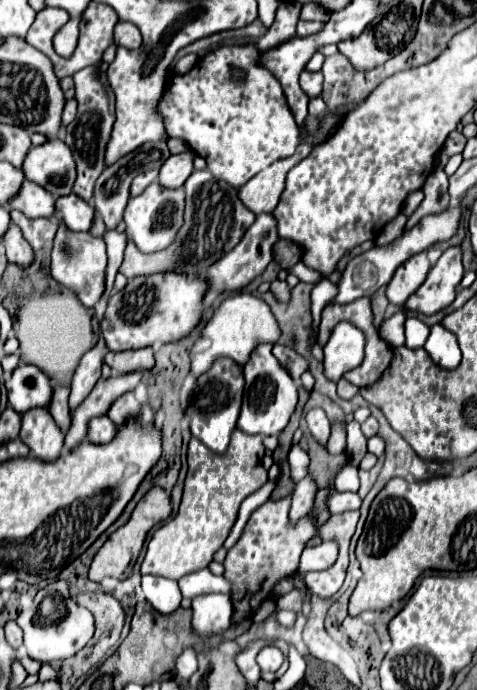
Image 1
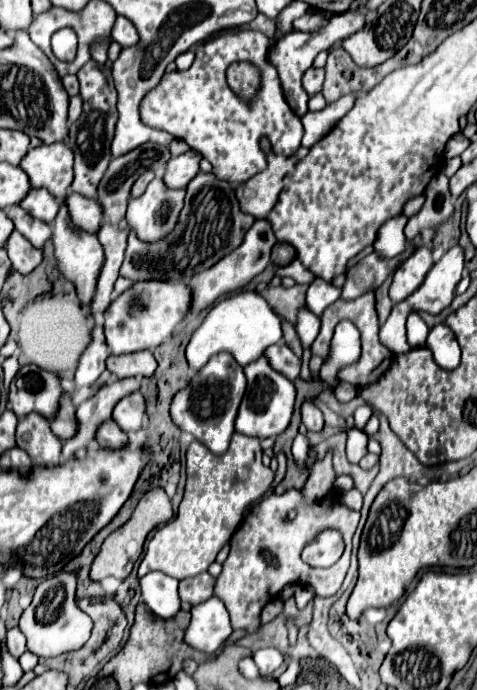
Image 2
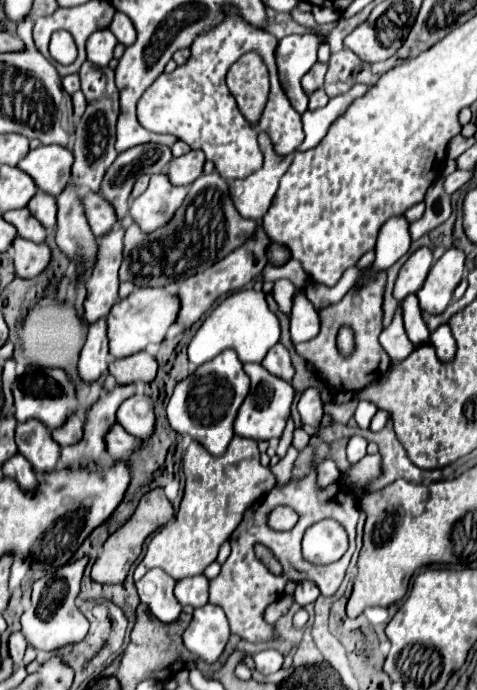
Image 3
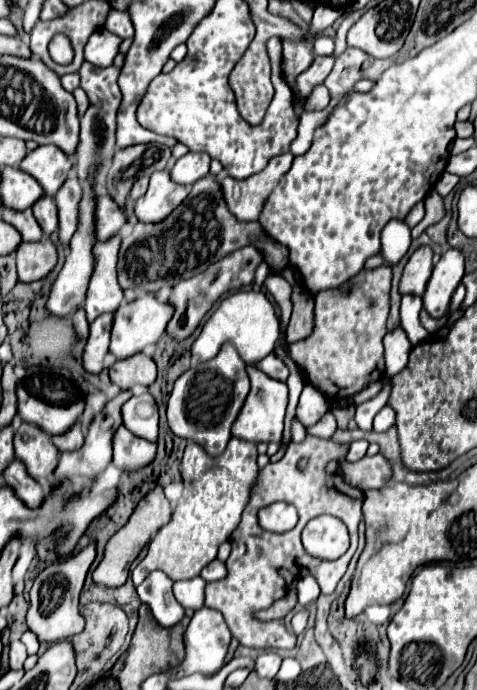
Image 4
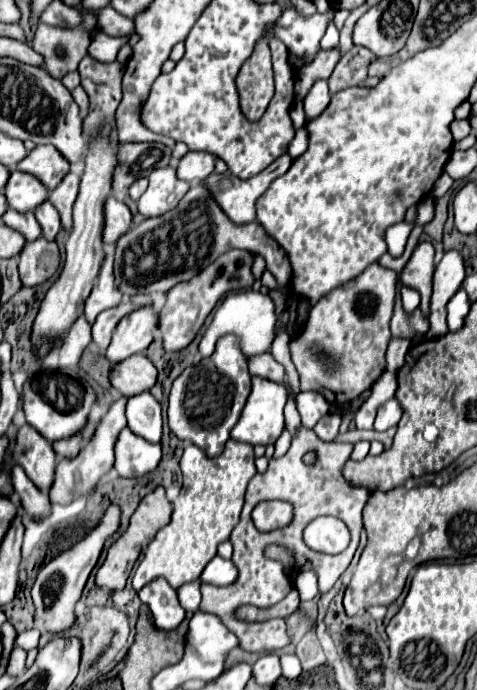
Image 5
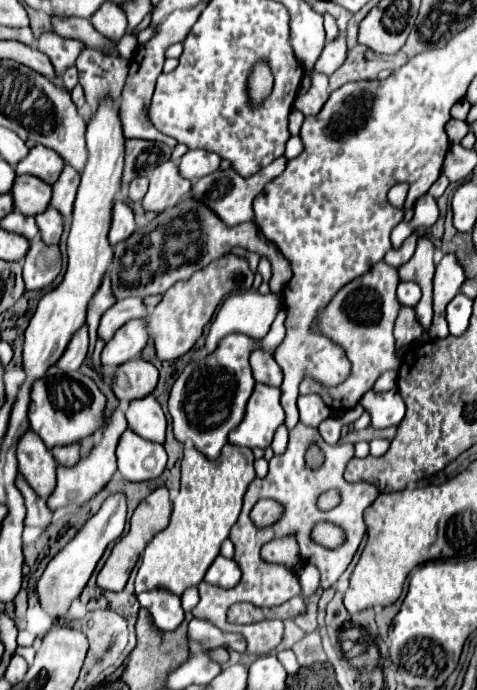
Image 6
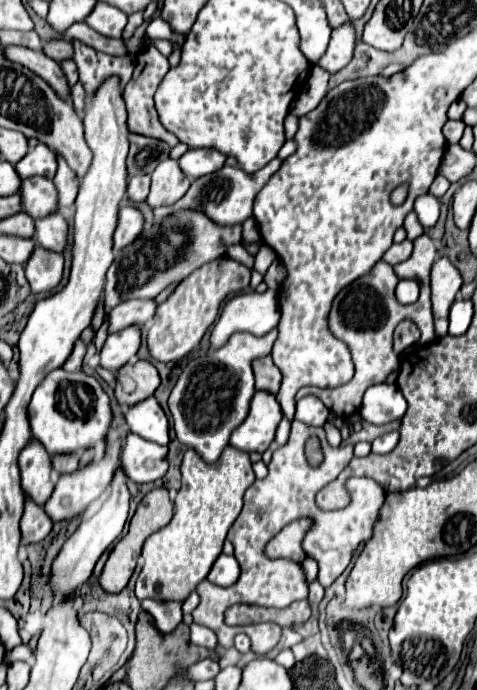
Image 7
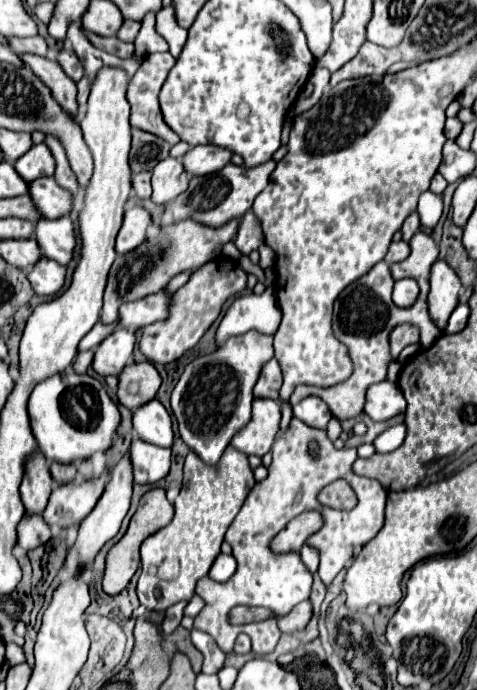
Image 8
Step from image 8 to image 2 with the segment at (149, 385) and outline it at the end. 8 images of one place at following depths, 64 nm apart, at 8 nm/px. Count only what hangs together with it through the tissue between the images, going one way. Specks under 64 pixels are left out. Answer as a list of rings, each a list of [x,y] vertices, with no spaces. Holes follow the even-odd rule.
[[[140,350],[124,356],[108,356],[106,366],[116,378],[146,378],[156,370],[156,360],[150,350]]]

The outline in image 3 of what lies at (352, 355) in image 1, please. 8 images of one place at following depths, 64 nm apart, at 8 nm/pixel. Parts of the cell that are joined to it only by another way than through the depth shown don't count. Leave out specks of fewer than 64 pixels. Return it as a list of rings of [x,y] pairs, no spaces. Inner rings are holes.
[[[348,326],[340,328],[338,338],[336,338],[336,346],[338,346],[338,352],[342,356],[350,356],[354,352],[354,332],[352,332],[352,328],[348,328]]]

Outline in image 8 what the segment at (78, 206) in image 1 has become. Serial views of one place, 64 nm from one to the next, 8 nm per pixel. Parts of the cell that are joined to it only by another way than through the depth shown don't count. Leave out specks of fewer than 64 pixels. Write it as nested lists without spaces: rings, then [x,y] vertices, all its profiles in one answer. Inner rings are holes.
[[[140,206],[126,208],[124,222],[122,222],[122,228],[116,238],[116,252],[126,254],[126,252],[138,248],[146,240],[148,224],[150,224],[150,214],[144,208],[140,208]]]

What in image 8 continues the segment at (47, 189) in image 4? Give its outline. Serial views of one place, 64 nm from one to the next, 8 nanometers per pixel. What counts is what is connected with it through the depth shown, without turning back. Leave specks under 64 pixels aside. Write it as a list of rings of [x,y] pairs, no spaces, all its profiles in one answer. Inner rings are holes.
[[[42,142],[32,146],[20,160],[16,160],[14,168],[26,182],[32,182],[40,176],[52,176],[54,156],[48,152],[48,146]]]

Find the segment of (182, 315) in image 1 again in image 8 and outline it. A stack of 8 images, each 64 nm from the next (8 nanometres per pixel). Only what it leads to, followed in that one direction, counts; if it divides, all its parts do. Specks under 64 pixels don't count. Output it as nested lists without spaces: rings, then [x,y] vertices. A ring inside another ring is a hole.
[[[116,328],[96,348],[96,356],[94,356],[92,368],[100,376],[108,376],[108,374],[118,376],[122,372],[122,368],[128,364],[128,360],[132,358],[134,346],[136,346],[136,334],[126,330],[126,328]]]

